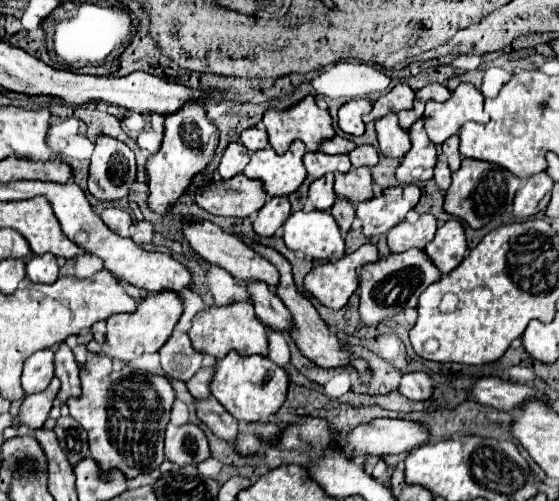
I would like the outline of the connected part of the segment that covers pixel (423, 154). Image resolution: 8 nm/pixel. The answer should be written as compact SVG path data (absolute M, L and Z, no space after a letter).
M416 120L408 130L412 148L402 156L400 166L396 170L396 178L400 184L414 184L432 178L432 170L436 164L436 146L424 132L424 122Z

